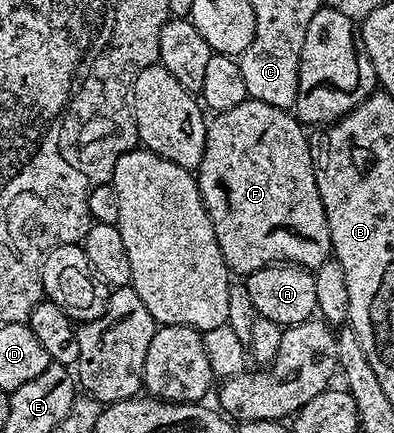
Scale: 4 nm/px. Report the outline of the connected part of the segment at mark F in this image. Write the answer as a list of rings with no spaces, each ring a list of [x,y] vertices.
[[[251,99],[238,103],[238,107],[230,107],[230,111],[215,114],[207,126],[198,170],[200,194],[229,270],[247,275],[267,265],[291,263],[315,271],[326,264],[333,256],[332,240],[305,126],[289,110]]]

